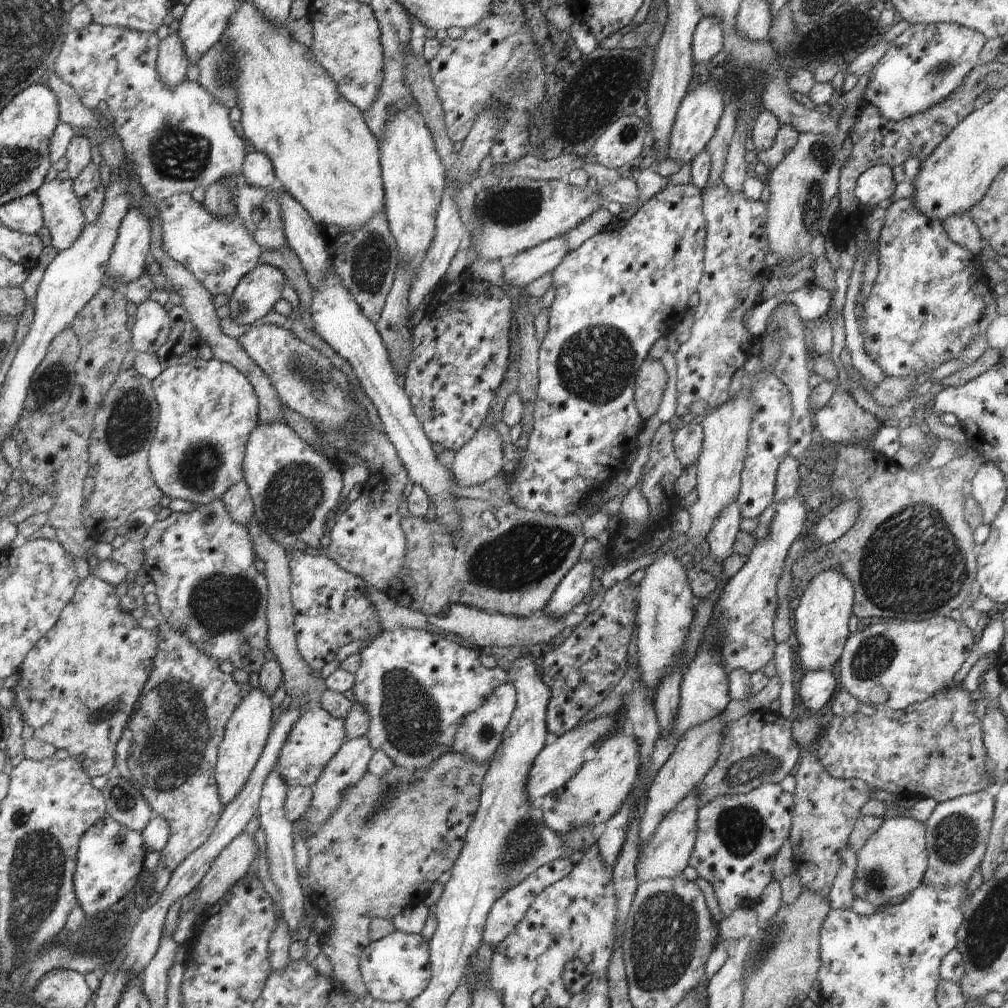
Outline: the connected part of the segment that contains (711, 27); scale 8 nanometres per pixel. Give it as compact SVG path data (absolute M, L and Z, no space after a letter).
M713 16L702 17L694 29L692 41L692 56L696 62L711 61L720 50L723 42L722 23Z

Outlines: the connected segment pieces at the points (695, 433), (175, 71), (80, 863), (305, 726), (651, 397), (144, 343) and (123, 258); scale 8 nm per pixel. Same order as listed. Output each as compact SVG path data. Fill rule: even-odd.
M687 424L677 430L672 438L672 447L676 458L684 467L695 464L703 447L703 428L699 424Z
M173 29L171 34L160 41L157 54L156 68L161 81L168 88L176 88L186 80L187 58L184 54L180 39Z
M110 816L99 820L82 835L73 881L79 907L86 918L108 910L136 886L146 854L142 833L122 826Z
M322 708L310 709L300 715L284 741L275 766L288 787L314 786L330 759L346 741L344 725L344 720L333 717Z
M646 358L635 376L634 398L640 416L645 420L656 414L667 387L666 370L660 361Z
M146 299L137 306L135 317L136 322L131 331L134 350L156 355L170 332L167 311L157 301Z
M132 207L119 226L118 238L107 264L107 276L124 284L146 271L146 254L151 250L151 218L144 209Z

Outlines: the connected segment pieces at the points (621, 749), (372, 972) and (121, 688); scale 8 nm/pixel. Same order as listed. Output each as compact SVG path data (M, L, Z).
M618 728L610 737L601 741L597 752L597 756L593 760L583 762L578 773L566 784L563 784L558 790L547 794L540 800L540 810L542 810L545 824L560 835L565 835L569 831L582 828L585 825L593 828L596 824L604 824L622 808L624 801L629 798L633 792L633 787L636 786L640 757L634 736L626 736L622 729Z
M395 930L364 948L359 958L359 969L367 992L374 1000L389 1003L411 1001L428 988L433 975L428 943L419 933Z
M94 575L79 581L76 594L64 607L52 630L25 656L18 670L21 678L12 688L16 691L14 708L20 710L23 722L32 726L33 736L57 749L64 748L69 756L81 758L84 772L92 778L114 773L117 742L152 672L160 641L157 628L144 630L130 612L121 610L115 590L115 586Z

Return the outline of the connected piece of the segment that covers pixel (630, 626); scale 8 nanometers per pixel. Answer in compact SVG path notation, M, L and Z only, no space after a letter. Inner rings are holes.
M628 579L615 583L610 589L604 591L600 606L583 618L583 621L574 628L572 635L563 644L544 654L541 678L551 690L546 711L547 732L552 732L554 736L559 737L572 730L596 704L600 704L602 700L614 695L618 682L626 678L625 672L628 668L629 658L628 644L632 640L636 626L637 590L638 586L629 584Z

